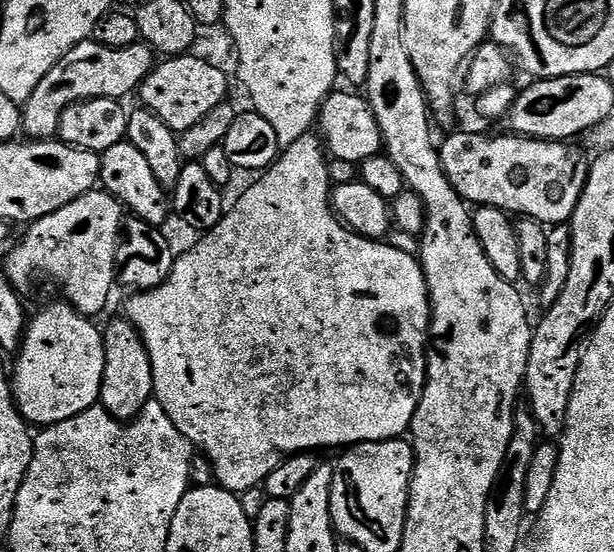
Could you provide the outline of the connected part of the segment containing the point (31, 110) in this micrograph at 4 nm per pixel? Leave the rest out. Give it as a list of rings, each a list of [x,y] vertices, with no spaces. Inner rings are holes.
[[[92,40],[81,42],[39,80],[35,92],[24,102],[21,129],[29,140],[53,140],[58,137],[61,117],[71,104],[87,98],[115,98],[125,100],[140,87],[141,81],[153,71],[155,52],[140,41],[127,48],[107,48]]]

